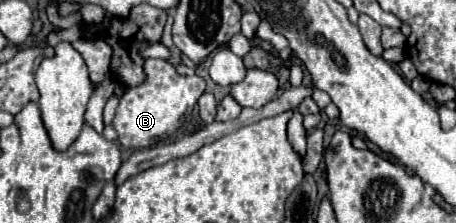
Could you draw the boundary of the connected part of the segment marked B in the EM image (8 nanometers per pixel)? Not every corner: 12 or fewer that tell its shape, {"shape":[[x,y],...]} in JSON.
{"shape":[[147,59],[119,99],[119,143],[145,149],[175,133],[205,91]]}

